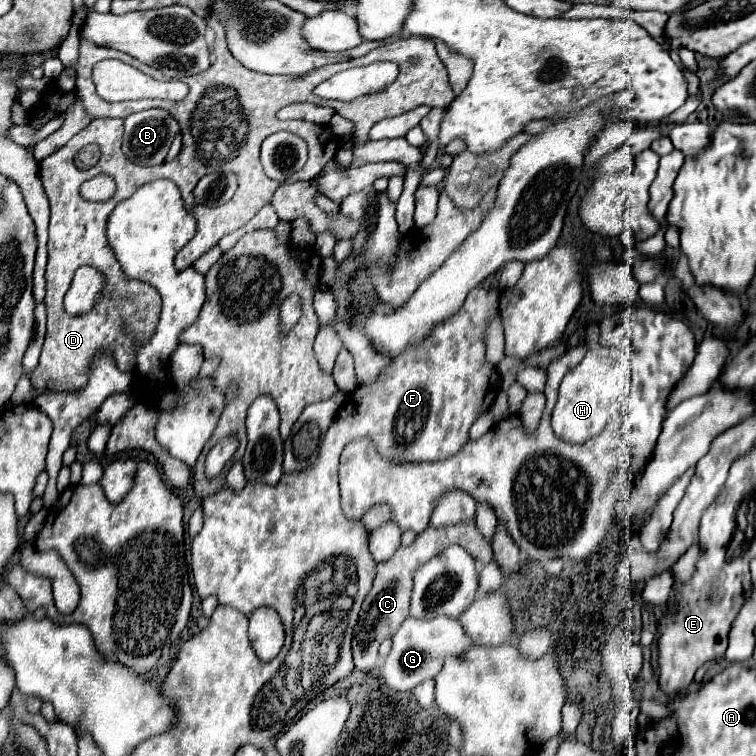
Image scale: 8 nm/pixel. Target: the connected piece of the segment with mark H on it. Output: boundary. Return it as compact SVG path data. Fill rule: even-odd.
M605 318L600 322L591 323L587 327L587 355L583 357L583 361L573 367L561 381L561 387L559 387L559 399L557 399L557 405L553 409L553 417L551 417L551 427L555 431L555 435L563 441L569 441L569 443L583 443L595 435L599 435L611 415L611 409L619 397L619 393L627 387L629 383L629 375L631 375L631 367L629 367L629 355L623 351L623 349L617 349L617 347L603 347L599 345L599 326L600 326L600 339L601 339L601 325L603 325L603 333L609 333L609 319Z

